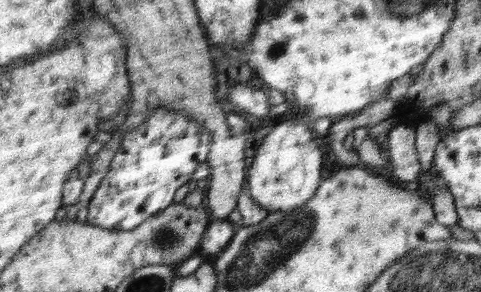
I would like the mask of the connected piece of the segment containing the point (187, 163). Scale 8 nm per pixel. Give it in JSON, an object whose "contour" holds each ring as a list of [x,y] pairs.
{"contour":[[[158,108],[138,128],[126,132],[121,143],[94,193],[85,222],[117,231],[131,231],[174,203],[176,190],[188,183],[198,165],[206,161],[212,134],[182,112]]]}

